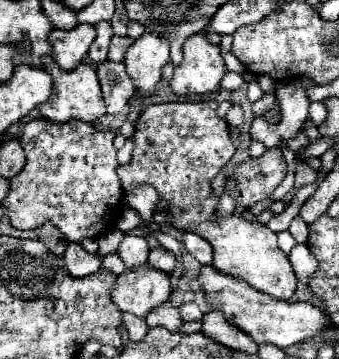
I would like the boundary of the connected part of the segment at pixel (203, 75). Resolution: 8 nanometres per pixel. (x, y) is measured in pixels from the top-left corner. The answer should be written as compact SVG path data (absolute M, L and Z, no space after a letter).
M194 34L186 38L182 52L184 60L174 68L174 76L170 80L174 94L186 96L214 92L226 74L220 48L210 44L204 34Z

